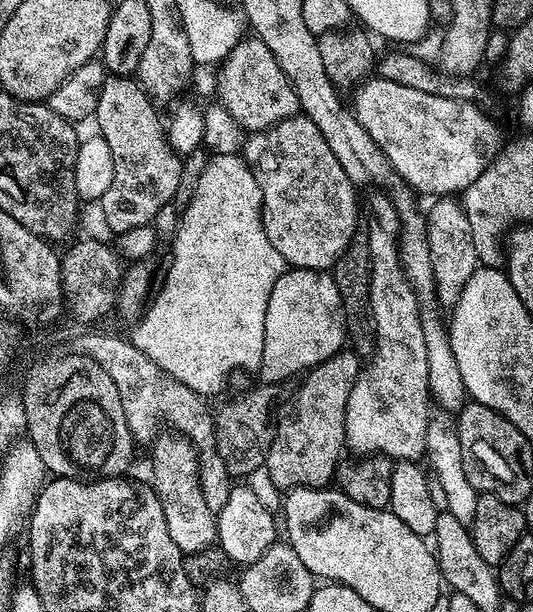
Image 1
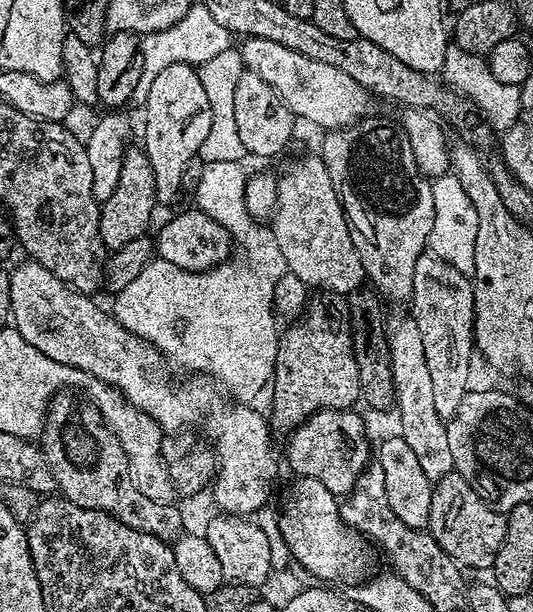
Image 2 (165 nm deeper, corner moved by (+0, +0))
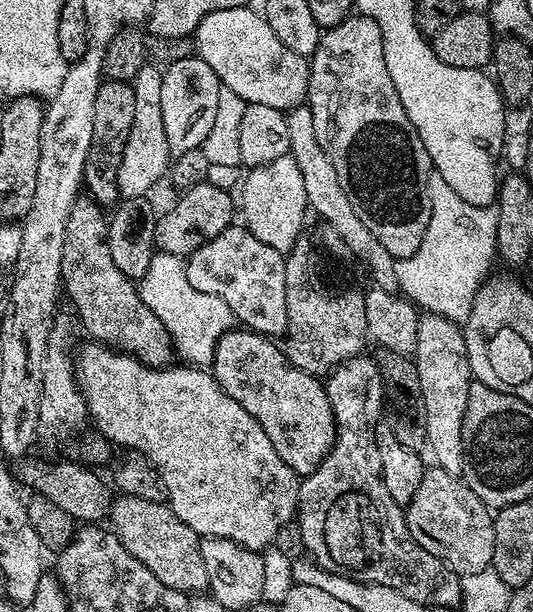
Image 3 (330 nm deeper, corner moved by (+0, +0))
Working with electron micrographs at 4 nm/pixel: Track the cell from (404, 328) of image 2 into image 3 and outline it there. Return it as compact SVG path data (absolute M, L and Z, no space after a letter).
M297 106L287 113L288 129L290 130L290 146L288 151L298 162L299 171L302 173L303 185L306 188L306 198L308 208L321 216L323 223L329 228L337 228L346 243L350 246L352 255L356 257L361 265L368 267L368 272L372 275L371 283L377 288L395 293L400 287L396 277L397 260L392 257L390 250L366 230L362 218L354 214L354 206L350 206L350 198L346 198L346 190L342 190L342 182L338 182L338 173L334 171L334 166L330 158L326 158L326 150L322 150L322 145L318 143L318 137L314 135L314 114L306 106Z

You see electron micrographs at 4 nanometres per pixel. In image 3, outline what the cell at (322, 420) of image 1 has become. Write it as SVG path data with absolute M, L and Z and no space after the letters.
M319 226L310 227L294 242L293 248L284 257L286 266L286 306L288 307L288 330L286 333L286 351L288 361L293 368L310 373L317 378L337 368L342 362L361 355L365 351L364 343L370 337L366 322L365 285L360 285L360 276L356 273L358 261L352 255L350 246L340 237L337 228Z

